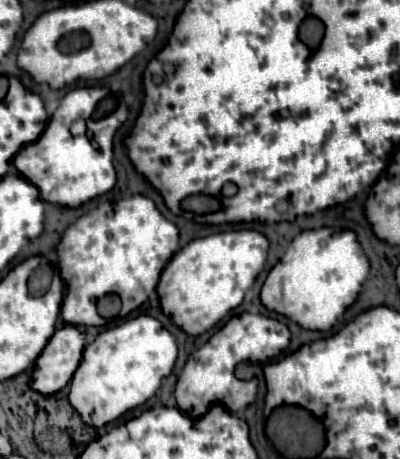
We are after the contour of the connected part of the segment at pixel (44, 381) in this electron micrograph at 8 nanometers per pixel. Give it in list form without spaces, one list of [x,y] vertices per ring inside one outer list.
[[[61,325],[35,361],[31,385],[39,393],[55,393],[67,387],[81,363],[85,333],[77,325]]]

